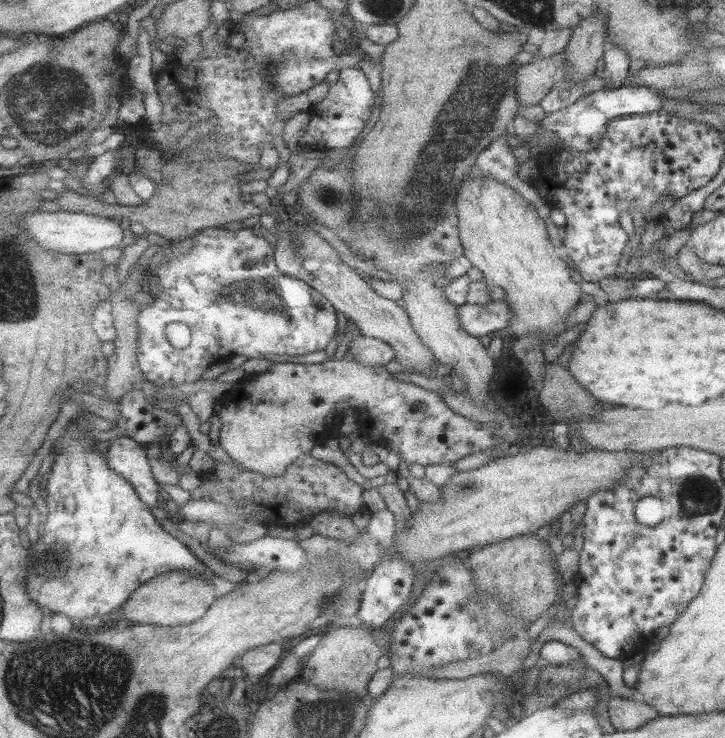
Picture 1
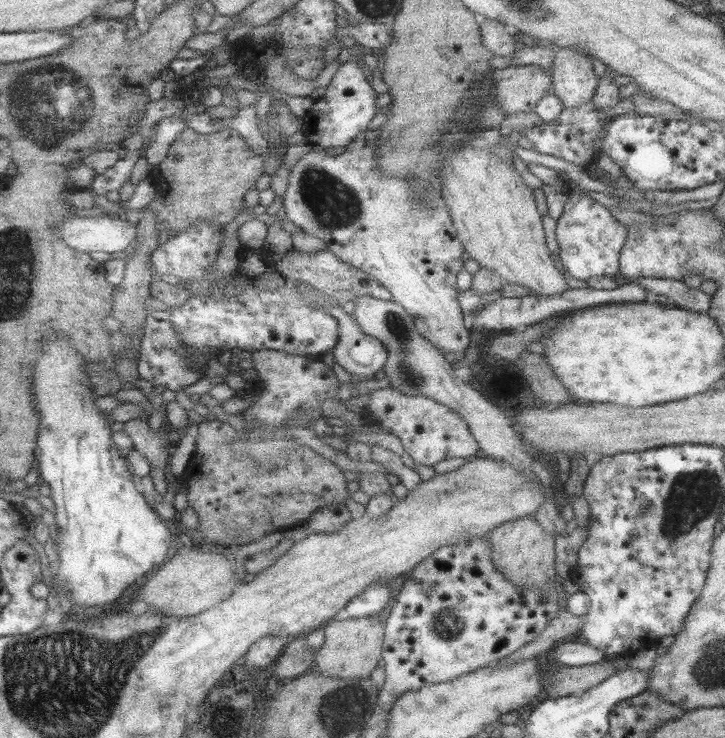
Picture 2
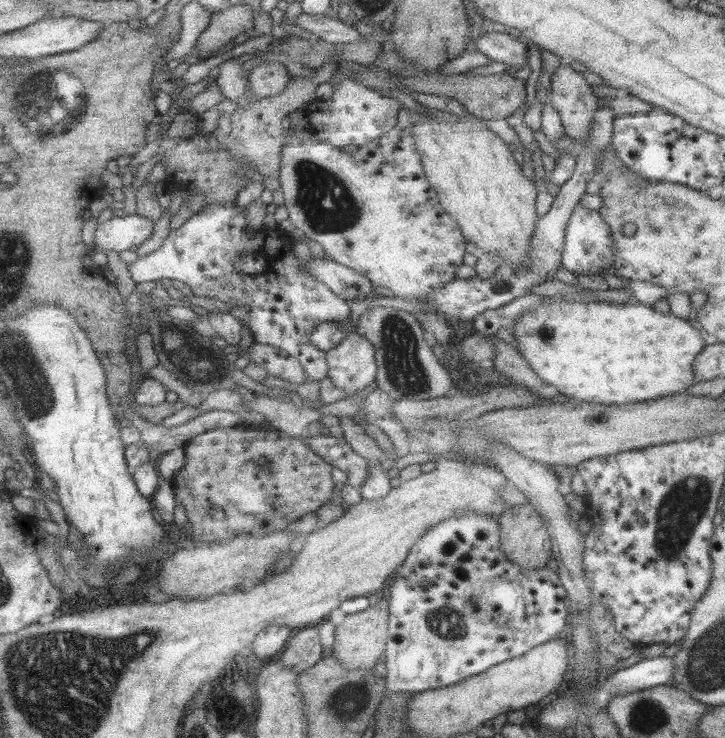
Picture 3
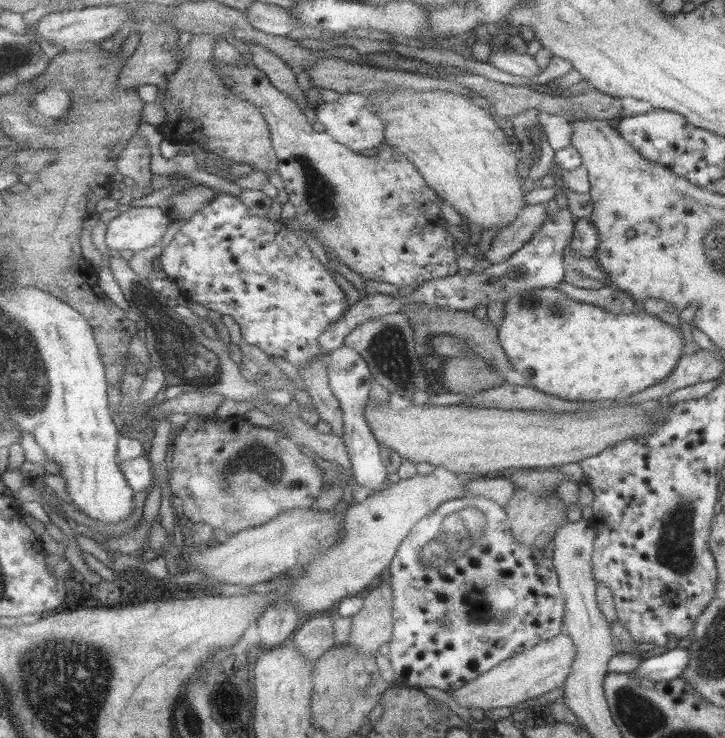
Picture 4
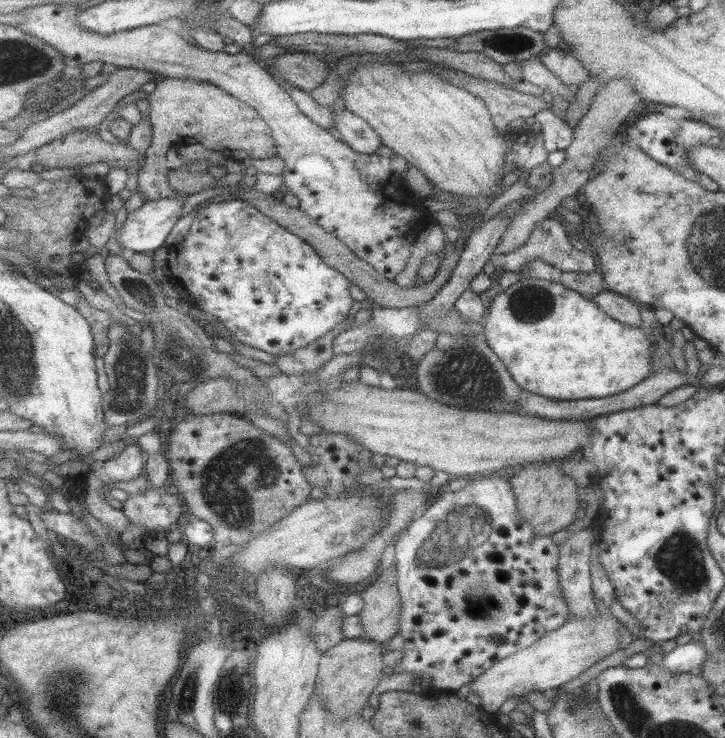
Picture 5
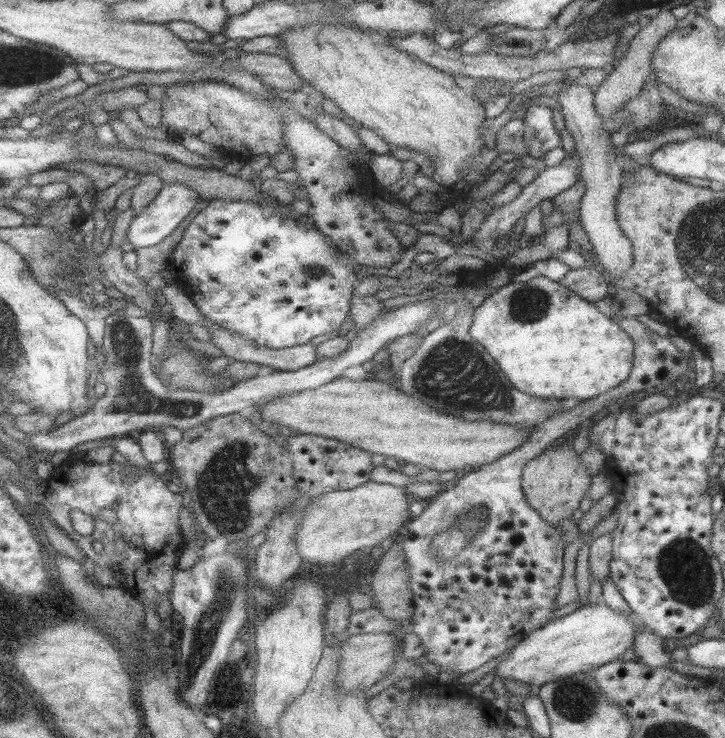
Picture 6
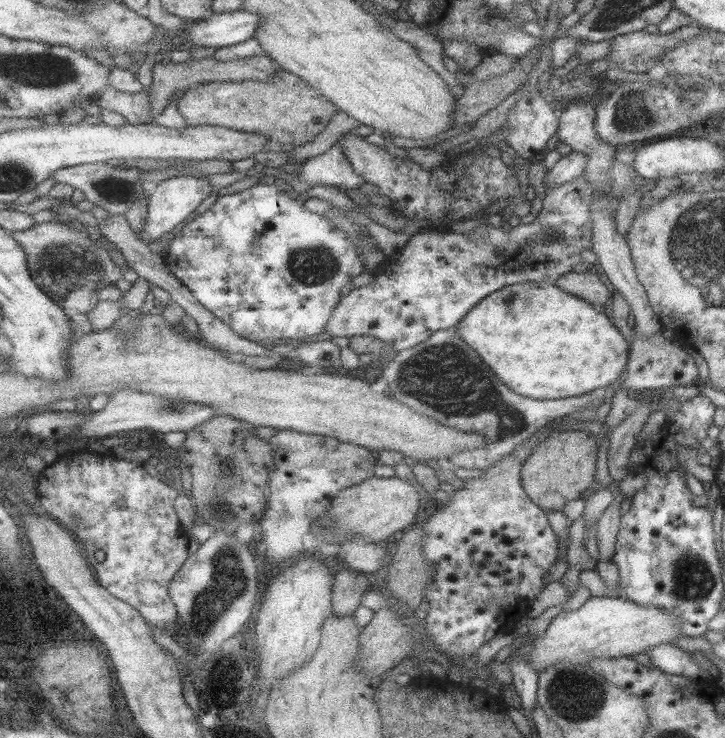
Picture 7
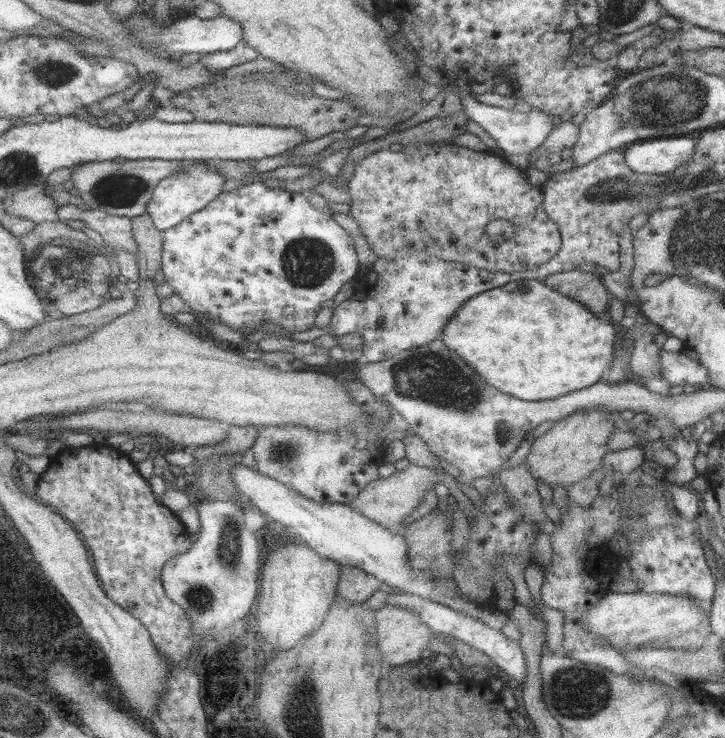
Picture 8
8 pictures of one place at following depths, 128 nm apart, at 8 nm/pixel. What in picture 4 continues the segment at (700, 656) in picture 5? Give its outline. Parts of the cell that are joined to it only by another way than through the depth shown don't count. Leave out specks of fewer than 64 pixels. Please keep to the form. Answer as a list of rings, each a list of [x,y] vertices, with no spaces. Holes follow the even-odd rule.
[[[674,647],[657,656],[643,659],[631,673],[652,681],[671,680],[681,676],[689,659],[687,648]]]

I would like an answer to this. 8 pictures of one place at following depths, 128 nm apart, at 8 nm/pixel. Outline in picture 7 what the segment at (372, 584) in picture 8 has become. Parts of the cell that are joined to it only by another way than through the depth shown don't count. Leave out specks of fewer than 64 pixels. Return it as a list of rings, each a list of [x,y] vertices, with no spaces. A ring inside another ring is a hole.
[[[353,569],[340,570],[334,579],[334,612],[340,617],[353,616],[363,605],[363,597],[375,589],[369,580],[373,582],[366,574],[358,574]]]

